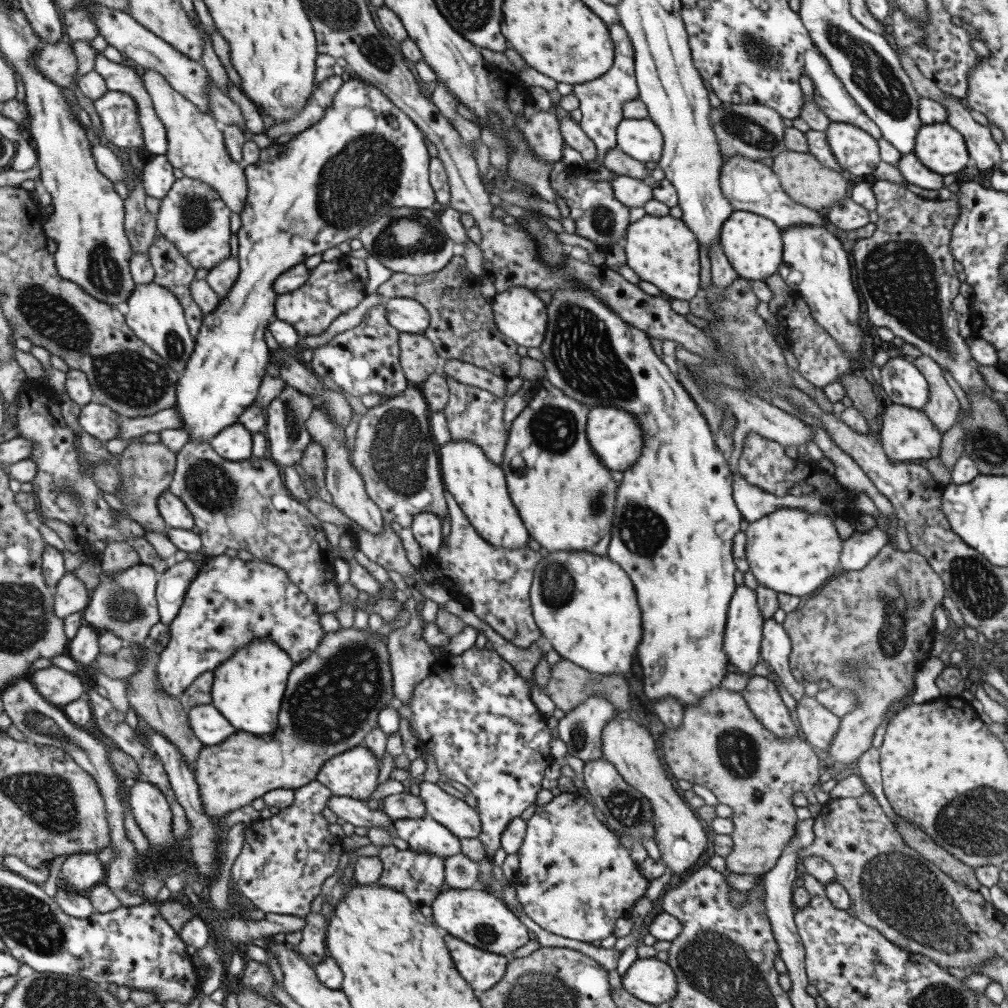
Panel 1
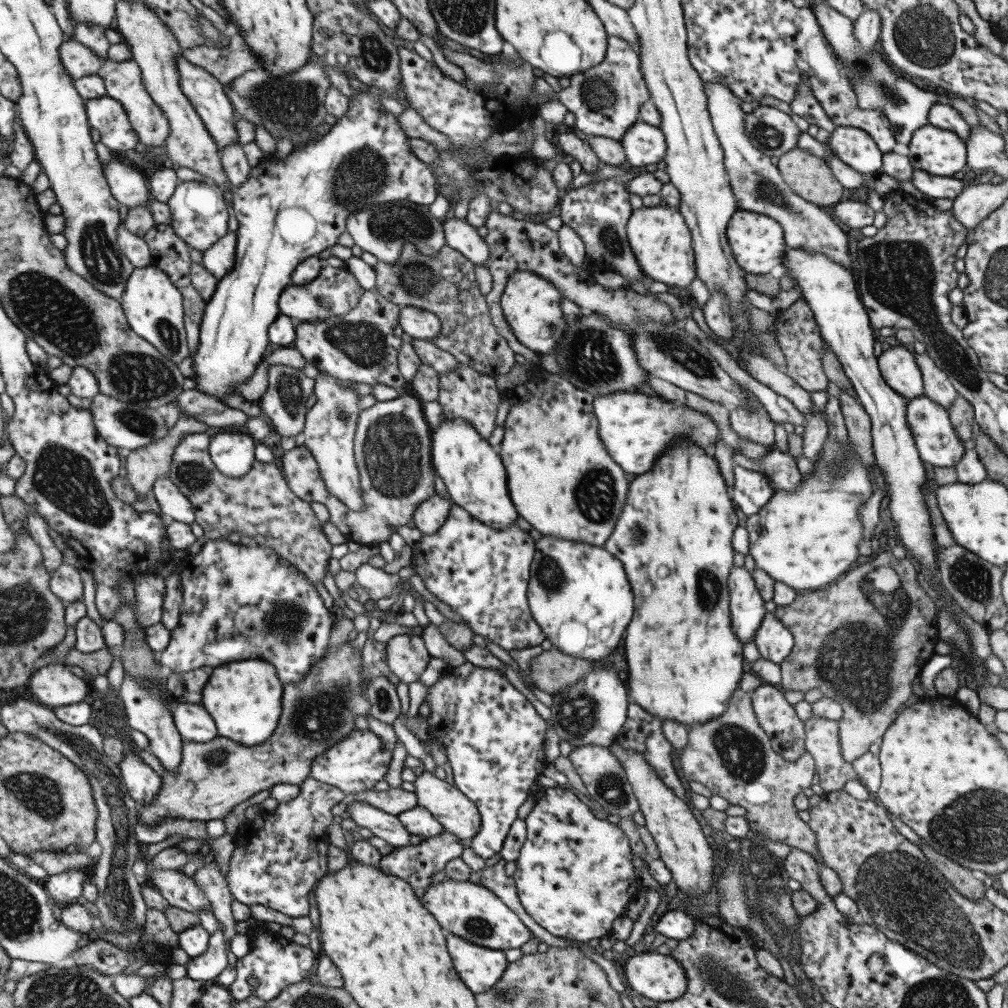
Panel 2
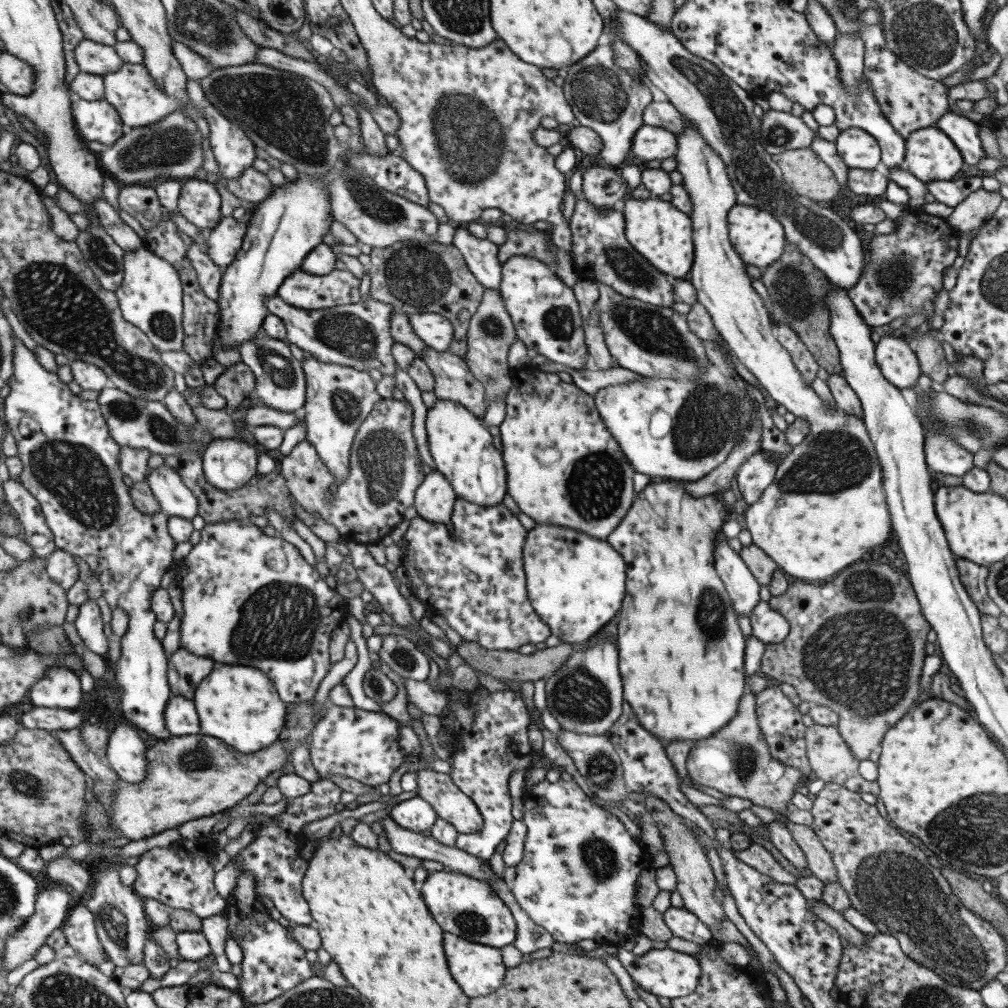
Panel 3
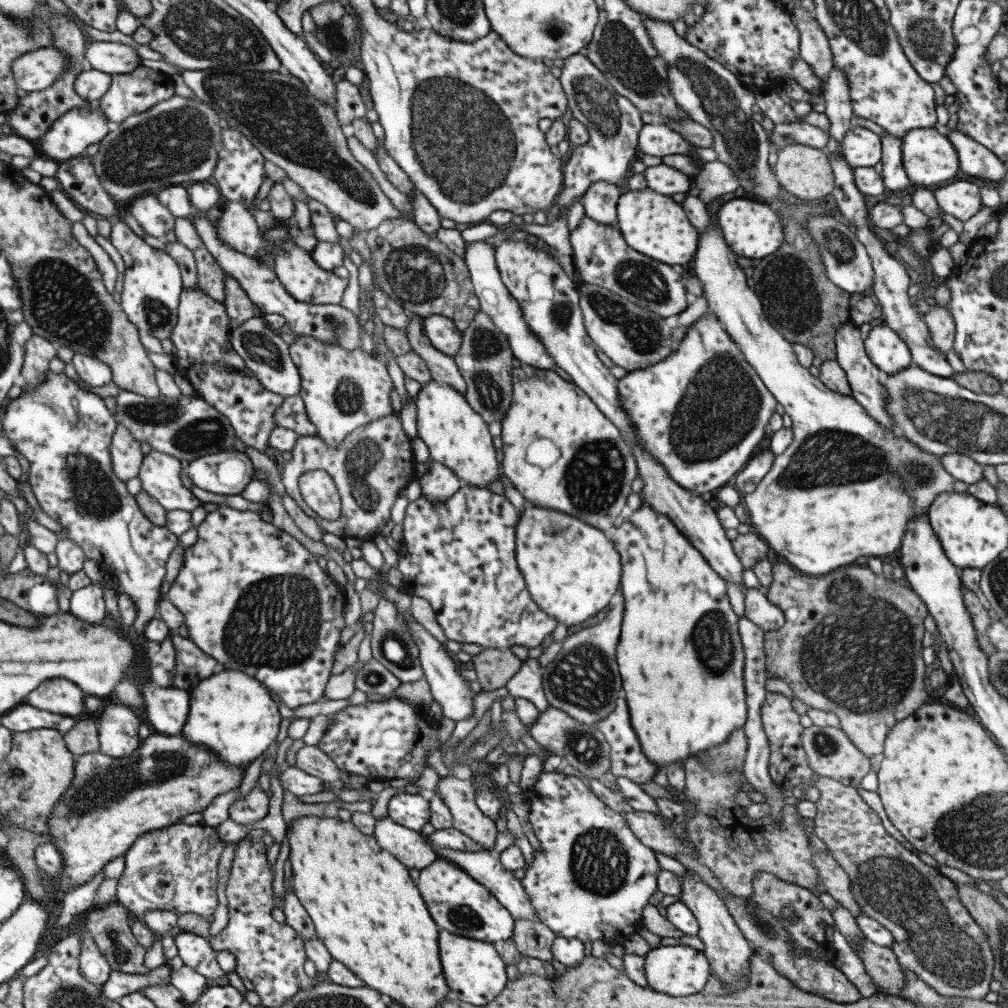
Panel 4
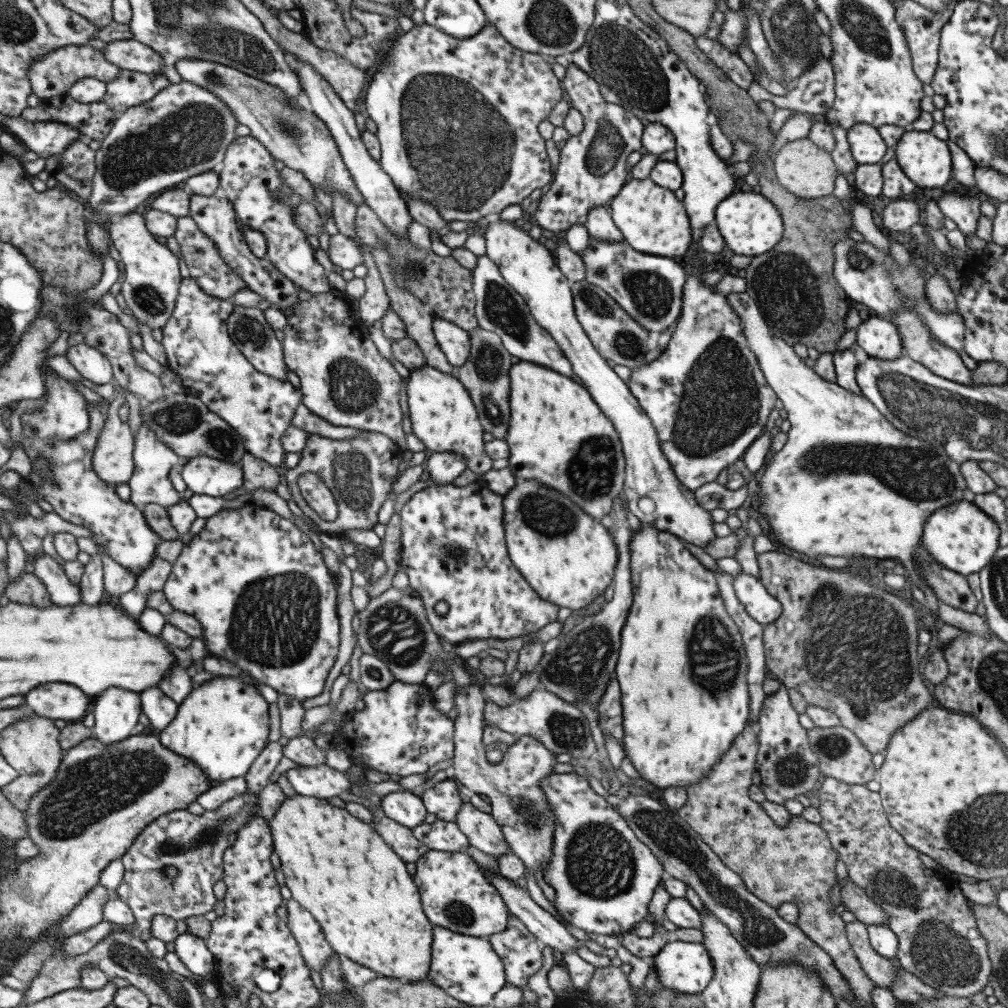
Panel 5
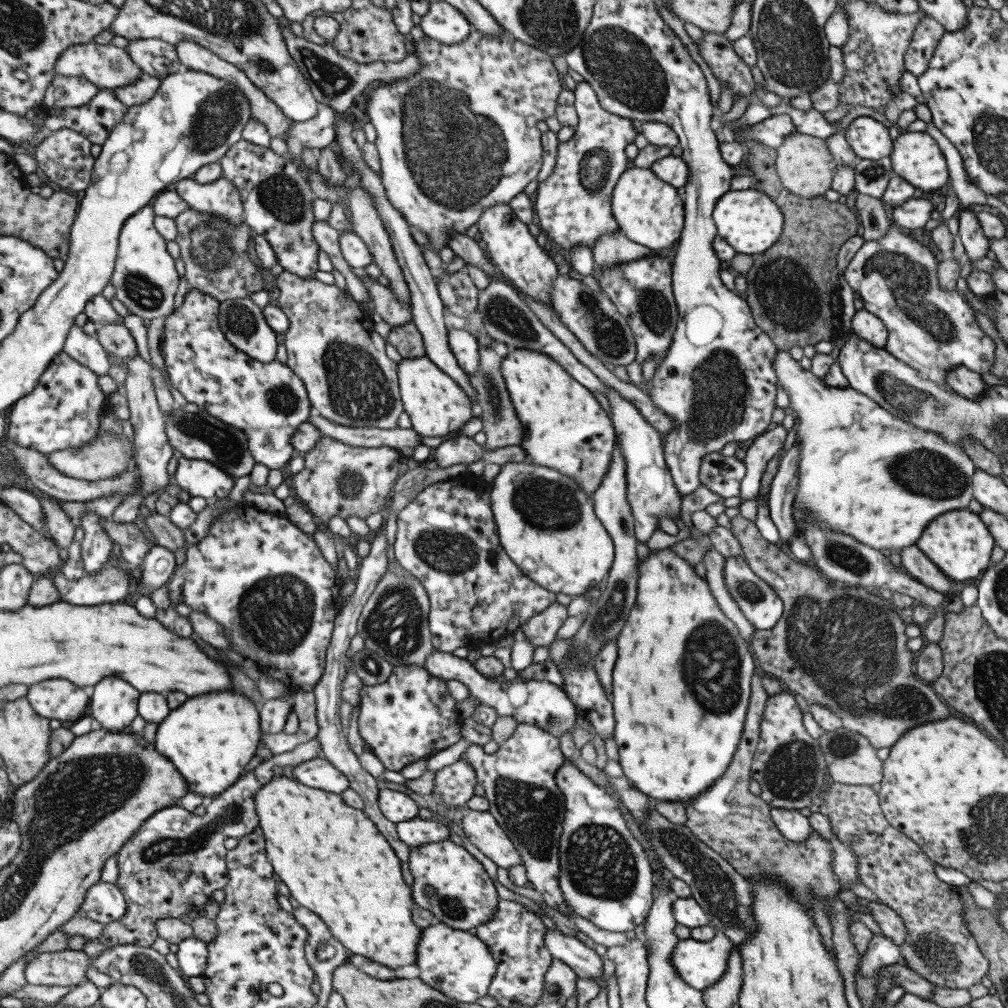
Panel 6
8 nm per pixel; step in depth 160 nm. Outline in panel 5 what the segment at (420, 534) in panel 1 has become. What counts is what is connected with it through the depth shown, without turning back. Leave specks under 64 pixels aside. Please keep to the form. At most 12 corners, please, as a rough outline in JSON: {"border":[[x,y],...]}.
{"border":[[433,452],[425,462],[432,484],[450,484],[467,458]]}

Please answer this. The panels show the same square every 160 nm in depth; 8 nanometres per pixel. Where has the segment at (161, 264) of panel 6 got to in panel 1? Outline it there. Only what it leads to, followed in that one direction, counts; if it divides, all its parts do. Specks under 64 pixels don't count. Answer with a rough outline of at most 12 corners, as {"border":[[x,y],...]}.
{"border":[[135,286],[124,322],[179,374],[194,349],[165,288]]}

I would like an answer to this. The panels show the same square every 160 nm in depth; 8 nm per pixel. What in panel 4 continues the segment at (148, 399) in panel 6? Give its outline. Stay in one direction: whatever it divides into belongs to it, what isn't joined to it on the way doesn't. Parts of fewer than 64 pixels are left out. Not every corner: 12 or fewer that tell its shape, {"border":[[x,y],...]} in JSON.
{"border":[[151,449],[141,489],[166,511],[191,512],[200,501],[179,479],[182,463]]}

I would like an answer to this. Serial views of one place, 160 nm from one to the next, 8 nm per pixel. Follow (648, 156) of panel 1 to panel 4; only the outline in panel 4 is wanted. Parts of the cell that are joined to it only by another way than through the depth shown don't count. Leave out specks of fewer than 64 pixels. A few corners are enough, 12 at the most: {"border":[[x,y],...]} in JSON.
{"border":[[663,123],[639,129],[638,155],[716,160],[712,148],[690,145]]}

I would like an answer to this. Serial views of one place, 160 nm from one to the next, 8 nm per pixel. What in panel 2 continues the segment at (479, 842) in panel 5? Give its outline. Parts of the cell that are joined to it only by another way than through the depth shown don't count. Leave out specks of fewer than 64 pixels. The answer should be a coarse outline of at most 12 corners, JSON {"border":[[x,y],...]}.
{"border":[[421,760],[416,770],[417,805],[445,831],[467,841],[480,827],[481,813],[459,789],[435,778]]}

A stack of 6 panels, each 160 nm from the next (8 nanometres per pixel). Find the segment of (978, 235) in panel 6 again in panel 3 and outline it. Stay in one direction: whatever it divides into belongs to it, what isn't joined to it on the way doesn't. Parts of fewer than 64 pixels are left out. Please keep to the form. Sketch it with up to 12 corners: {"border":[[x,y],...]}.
{"border":[[982,177],[924,183],[935,201],[957,206],[982,185]]}

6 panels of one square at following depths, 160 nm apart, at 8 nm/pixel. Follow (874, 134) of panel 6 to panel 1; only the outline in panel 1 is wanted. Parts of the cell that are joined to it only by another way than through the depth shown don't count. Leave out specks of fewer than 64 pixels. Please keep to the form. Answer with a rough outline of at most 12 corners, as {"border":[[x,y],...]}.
{"border":[[852,124],[824,130],[837,164],[871,177],[880,161],[876,140]]}

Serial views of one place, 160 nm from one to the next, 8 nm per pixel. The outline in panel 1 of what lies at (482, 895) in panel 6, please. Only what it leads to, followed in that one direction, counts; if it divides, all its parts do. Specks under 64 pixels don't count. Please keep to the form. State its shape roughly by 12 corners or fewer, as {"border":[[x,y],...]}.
{"border":[[449,888],[433,923],[479,950],[506,955],[530,942],[495,895]]}

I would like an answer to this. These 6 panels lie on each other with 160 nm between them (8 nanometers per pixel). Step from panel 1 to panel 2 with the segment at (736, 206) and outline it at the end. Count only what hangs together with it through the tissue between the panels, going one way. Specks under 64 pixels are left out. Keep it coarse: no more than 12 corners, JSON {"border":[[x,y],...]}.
{"border":[[702,82],[737,208],[784,245],[849,270],[846,233],[745,136],[739,100]]}

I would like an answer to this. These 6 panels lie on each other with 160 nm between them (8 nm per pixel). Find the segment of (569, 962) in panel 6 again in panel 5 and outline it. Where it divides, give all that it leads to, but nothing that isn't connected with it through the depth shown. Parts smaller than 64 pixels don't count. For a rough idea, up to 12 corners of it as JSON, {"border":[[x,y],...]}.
{"border":[[485,872],[514,916],[554,954],[576,948],[575,938],[525,888]]}

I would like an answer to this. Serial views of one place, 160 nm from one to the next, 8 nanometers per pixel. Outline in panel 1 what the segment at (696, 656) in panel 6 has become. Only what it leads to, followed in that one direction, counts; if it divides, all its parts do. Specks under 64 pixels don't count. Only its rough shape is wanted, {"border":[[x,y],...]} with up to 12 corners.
{"border":[[555,290],[544,377],[630,412],[605,556],[641,608],[652,704],[722,651],[742,519],[705,418],[645,332]]}

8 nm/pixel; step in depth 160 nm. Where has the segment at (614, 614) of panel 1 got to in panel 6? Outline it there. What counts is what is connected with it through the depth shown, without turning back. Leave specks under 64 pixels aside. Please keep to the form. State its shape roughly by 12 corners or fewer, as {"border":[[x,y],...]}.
{"border":[[506,462],[489,487],[509,560],[554,594],[614,546],[564,474]]}

